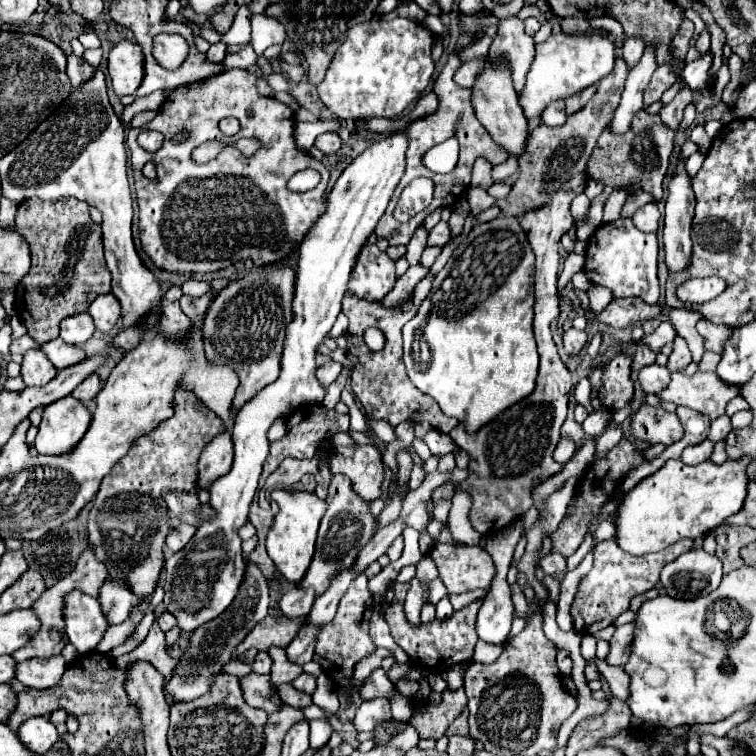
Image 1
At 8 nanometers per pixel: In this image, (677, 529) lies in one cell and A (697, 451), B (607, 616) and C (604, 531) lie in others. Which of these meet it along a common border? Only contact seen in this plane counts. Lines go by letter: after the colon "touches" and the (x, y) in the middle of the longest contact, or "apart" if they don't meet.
A: touches (693, 465)
B: touches (651, 552)
C: touches (614, 524)

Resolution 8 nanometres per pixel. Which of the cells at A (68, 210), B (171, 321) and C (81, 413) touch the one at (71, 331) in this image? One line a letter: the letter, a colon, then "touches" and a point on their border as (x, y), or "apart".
A: touches (69, 316)
B: apart
C: apart

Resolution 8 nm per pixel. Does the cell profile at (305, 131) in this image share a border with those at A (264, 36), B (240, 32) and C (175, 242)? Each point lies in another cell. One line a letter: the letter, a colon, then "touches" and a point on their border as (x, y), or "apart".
A: apart
B: apart
C: touches (295, 141)

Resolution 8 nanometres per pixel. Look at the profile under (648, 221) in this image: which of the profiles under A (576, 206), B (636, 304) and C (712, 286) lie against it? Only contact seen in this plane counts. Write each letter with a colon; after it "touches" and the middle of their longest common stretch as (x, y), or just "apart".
A: apart
B: apart
C: apart

